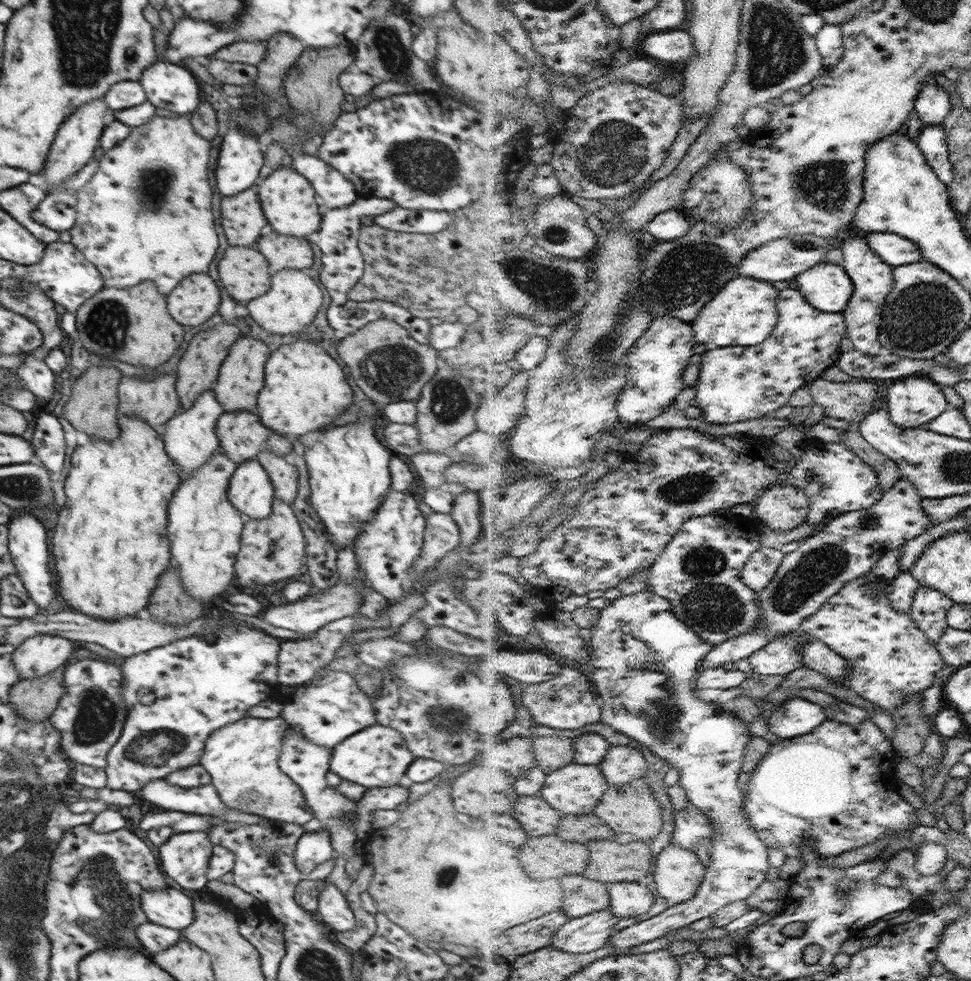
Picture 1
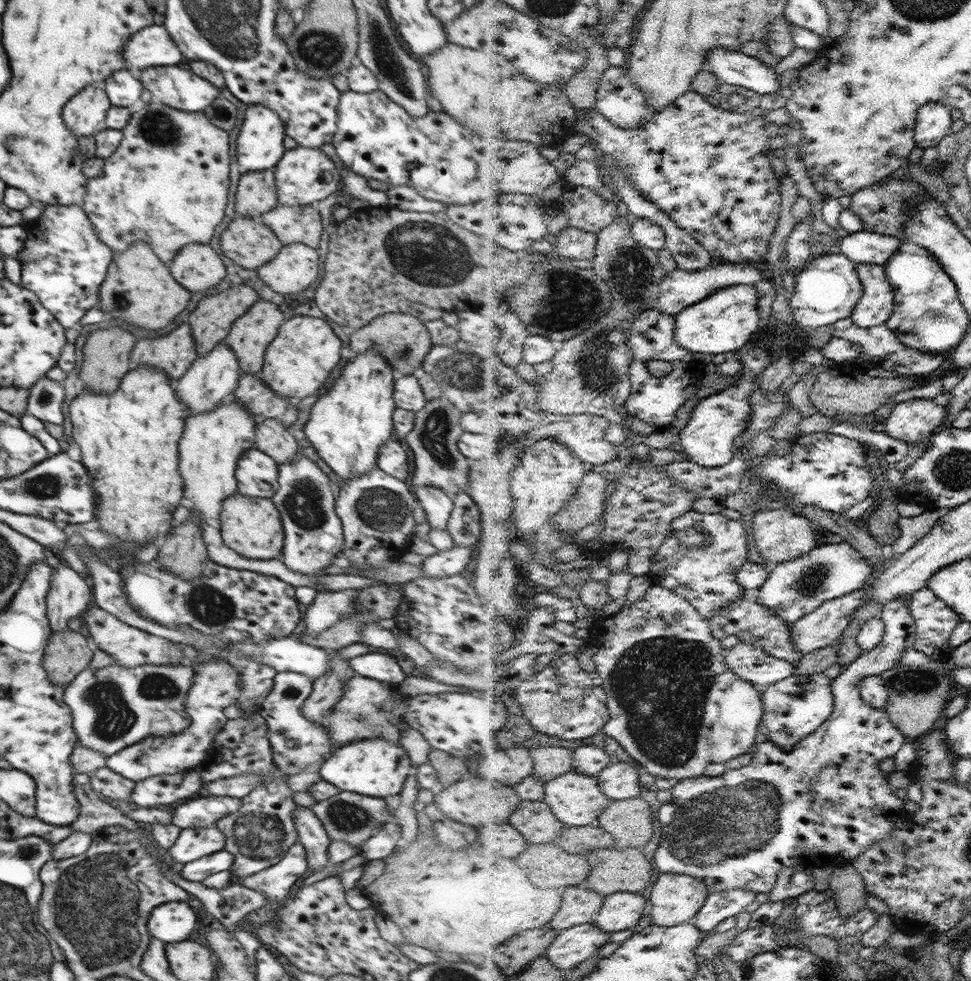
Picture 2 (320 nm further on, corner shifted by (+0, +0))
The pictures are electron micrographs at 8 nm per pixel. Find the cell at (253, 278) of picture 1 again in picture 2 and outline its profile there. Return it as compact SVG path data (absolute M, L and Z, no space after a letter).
M237 214L220 234L221 252L247 270L268 263L281 247L273 231L258 218Z

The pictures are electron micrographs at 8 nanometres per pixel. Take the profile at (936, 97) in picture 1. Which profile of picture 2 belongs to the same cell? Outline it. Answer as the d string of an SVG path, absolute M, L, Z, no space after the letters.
M927 103L918 112L916 124L916 141L921 149L935 146L949 130L951 118L950 108L939 103Z

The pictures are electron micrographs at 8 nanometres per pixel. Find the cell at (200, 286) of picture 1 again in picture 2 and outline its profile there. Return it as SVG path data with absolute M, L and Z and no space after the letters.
M209 243L181 247L168 269L172 279L190 293L213 288L225 276L225 267Z

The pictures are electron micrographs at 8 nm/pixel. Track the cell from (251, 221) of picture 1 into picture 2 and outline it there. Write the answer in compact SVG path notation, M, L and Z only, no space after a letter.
M272 169L247 172L240 176L234 192L234 207L237 214L259 219L264 212L270 211L278 204Z

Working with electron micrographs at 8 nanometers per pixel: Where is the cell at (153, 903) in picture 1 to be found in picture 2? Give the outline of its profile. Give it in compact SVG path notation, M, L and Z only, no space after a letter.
M167 902L151 910L146 928L157 940L181 942L191 934L195 915L186 902Z

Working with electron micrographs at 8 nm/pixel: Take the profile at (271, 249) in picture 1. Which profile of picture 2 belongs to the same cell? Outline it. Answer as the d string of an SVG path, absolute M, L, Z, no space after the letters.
M278 204L259 216L259 220L273 231L282 246L301 243L317 249L323 228L315 205L287 207Z

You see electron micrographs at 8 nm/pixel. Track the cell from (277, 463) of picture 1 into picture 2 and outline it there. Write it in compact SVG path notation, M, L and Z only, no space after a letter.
M259 420L254 426L255 449L267 454L277 465L291 462L298 447L289 432L278 420Z

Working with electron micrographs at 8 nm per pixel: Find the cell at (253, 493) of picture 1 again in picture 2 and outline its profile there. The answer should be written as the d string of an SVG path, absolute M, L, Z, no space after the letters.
M249 449L239 456L234 477L240 495L269 499L277 488L277 464L258 449Z

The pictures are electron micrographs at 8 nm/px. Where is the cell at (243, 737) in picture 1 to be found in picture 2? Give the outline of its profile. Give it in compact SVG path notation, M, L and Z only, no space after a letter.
M196 795L189 801L171 809L171 824L180 829L213 826L216 820L235 812L240 799L213 795Z

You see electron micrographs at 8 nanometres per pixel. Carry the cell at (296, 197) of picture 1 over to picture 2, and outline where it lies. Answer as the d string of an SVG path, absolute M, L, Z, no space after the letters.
M297 145L295 148L284 149L281 158L272 169L279 204L287 207L305 207L327 198L329 194L335 192L340 181L335 168L329 157L318 147L307 148Z

